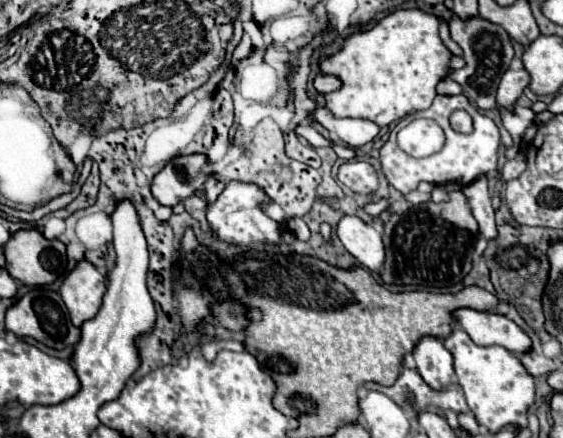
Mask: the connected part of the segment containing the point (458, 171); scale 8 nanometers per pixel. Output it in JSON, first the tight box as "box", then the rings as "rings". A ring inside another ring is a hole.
{"box":[380,94,502,194],"rings":[[[438,94],[434,98],[434,102],[432,102],[430,108],[420,110],[420,112],[412,112],[404,120],[400,120],[400,122],[396,122],[392,126],[388,142],[384,142],[384,146],[380,148],[380,170],[386,176],[388,184],[392,188],[396,188],[398,192],[402,192],[402,194],[412,192],[420,182],[430,182],[430,184],[436,184],[436,186],[442,186],[446,182],[456,182],[456,184],[466,186],[466,184],[478,180],[480,176],[484,176],[486,172],[496,170],[500,148],[502,148],[500,130],[496,128],[496,124],[486,114],[480,114],[468,102],[468,98],[464,94],[458,94],[458,96],[442,96],[442,94]],[[454,110],[466,110],[472,116],[472,122],[474,122],[472,134],[460,134],[460,132],[452,130],[448,118],[450,118],[450,114]],[[412,118],[432,118],[432,120],[436,120],[440,124],[440,128],[446,134],[446,142],[444,142],[444,148],[440,152],[436,152],[432,156],[426,156],[426,158],[412,158],[412,156],[408,156],[406,152],[402,152],[398,148],[398,144],[396,144],[396,132],[402,126],[406,126]],[[494,154],[496,154],[496,160],[490,160],[490,158],[494,158]]]}

